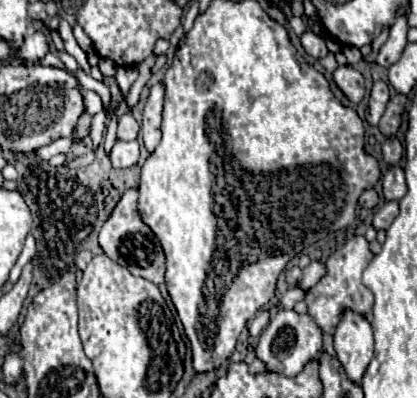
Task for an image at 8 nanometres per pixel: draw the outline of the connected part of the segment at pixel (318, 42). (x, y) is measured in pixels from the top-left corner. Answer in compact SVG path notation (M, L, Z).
M306 30L300 36L300 42L302 42L302 48L306 50L306 54L310 54L314 58L322 58L322 56L328 54L328 48L326 48L324 40L320 36L316 36L312 30Z

